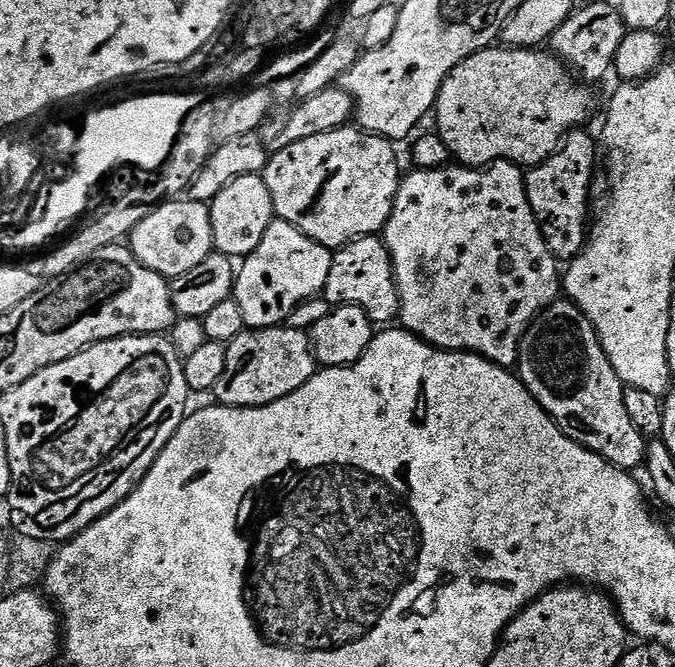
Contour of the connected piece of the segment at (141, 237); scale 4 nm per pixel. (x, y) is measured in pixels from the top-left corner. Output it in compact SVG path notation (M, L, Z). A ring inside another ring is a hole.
M172 198L153 207L150 218L142 218L142 222L138 222L138 226L132 231L130 247L138 263L154 270L159 276L175 278L186 274L186 270L194 270L194 266L198 266L198 262L202 262L202 258L206 258L214 250L208 205L187 198Z

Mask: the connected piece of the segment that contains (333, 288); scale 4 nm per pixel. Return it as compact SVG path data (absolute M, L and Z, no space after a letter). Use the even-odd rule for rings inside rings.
M379 235L363 236L351 240L344 247L335 249L330 262L330 275L322 293L329 305L349 304L358 306L370 318L373 326L388 326L399 317L400 299L392 269L392 259Z

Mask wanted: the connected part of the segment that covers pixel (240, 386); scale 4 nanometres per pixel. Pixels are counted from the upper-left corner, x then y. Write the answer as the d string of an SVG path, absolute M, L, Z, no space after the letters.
M277 326L258 328L238 334L228 344L226 366L222 378L218 378L214 389L221 405L229 408L261 408L278 398L294 394L310 378L316 375L318 365L312 352L312 342L307 331L300 328Z

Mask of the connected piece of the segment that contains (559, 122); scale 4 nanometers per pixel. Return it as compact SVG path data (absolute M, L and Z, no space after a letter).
M507 46L483 48L466 58L444 79L436 95L435 131L461 165L483 168L494 160L510 160L521 166L541 164L554 155L573 128L587 125L592 116L593 89L577 82L555 55L545 52Z

